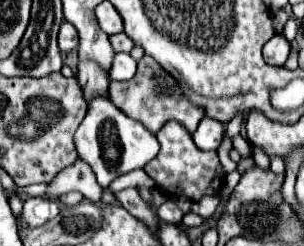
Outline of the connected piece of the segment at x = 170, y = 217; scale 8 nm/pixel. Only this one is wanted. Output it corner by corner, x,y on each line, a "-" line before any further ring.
173,199
165,201
165,203
157,209
157,215
161,220
173,225
179,225
181,219
183,219
183,211
177,207
177,203
175,203

